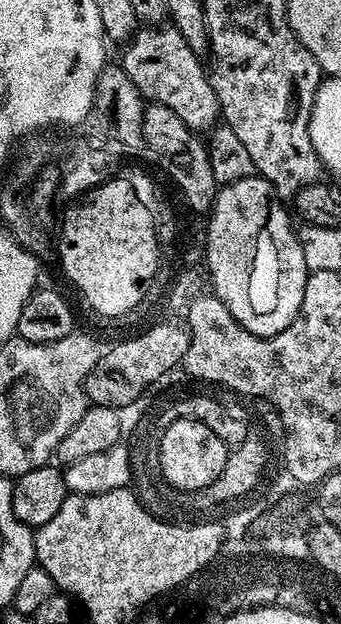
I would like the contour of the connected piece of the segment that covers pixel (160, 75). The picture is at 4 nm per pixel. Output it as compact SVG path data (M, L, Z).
M140 27L122 52L121 63L125 74L133 78L137 90L150 103L173 110L173 114L196 134L206 133L216 127L221 113L208 69L199 61L202 60L200 53L191 49L189 42L185 42L175 27Z

